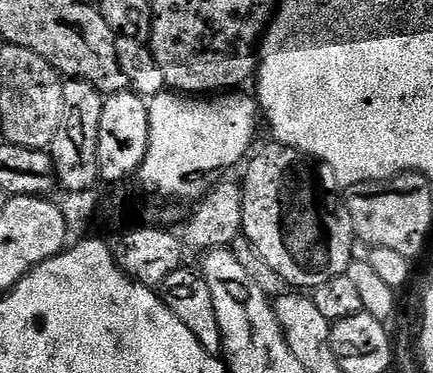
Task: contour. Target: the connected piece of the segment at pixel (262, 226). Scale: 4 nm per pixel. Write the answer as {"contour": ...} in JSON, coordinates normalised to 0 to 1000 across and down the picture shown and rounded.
{"contour":[[[649,386],[621,389],[596,416],[589,410],[566,437],[568,480],[557,480],[554,488],[564,536],[559,592],[564,635],[577,646],[587,673],[605,689],[610,708],[619,708],[628,729],[651,743],[663,769],[723,772],[748,761],[748,751],[767,751],[776,740],[797,735],[808,705],[822,692],[818,681],[822,630],[804,568],[785,558],[783,544],[778,552],[758,523],[744,520],[741,504],[725,491],[725,466],[716,458],[718,437],[691,402]]]}

